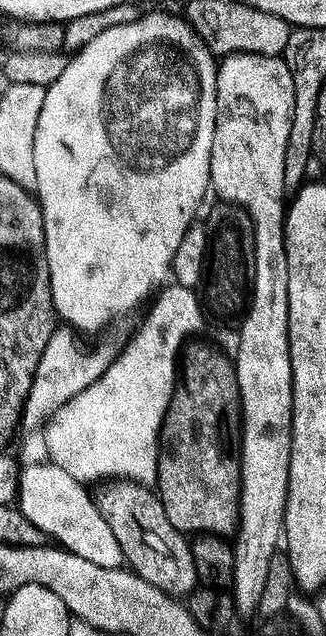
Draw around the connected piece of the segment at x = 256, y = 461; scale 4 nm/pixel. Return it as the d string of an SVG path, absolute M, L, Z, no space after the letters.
M231 54L219 65L217 80L217 124L216 135L212 148L212 172L210 185L213 193L219 194L223 203L235 208L241 208L254 231L254 263L256 264L256 280L254 281L254 297L250 300L250 311L246 314L245 322L241 323L242 339L238 342L238 387L242 397L242 521L238 524L236 545L233 547L235 556L235 582L232 589L234 607L238 610L238 618L250 618L258 614L260 600L267 585L268 568L271 567L272 556L280 550L286 528L286 502L290 491L290 449L292 448L292 428L294 427L294 373L292 372L292 356L290 355L290 305L288 304L288 256L286 255L286 212L288 209L288 191L286 188L288 140L291 139L292 124L295 118L295 80L291 68L283 57L262 57L259 54Z

